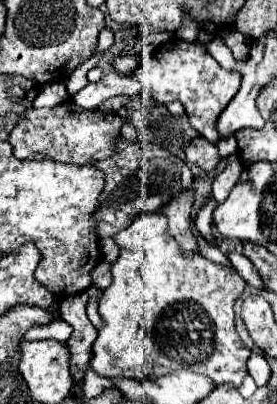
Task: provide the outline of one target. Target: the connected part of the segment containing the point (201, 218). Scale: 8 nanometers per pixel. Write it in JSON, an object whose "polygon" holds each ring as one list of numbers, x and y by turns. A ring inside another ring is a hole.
{"polygon":[[209,197,207,203,205,203,205,205,197,211,197,215,195,215,197,229,199,229,207,239,211,239,211,235,209,235,209,217,211,217,211,213,213,213,215,207,217,207,217,201,215,201,213,197]]}

